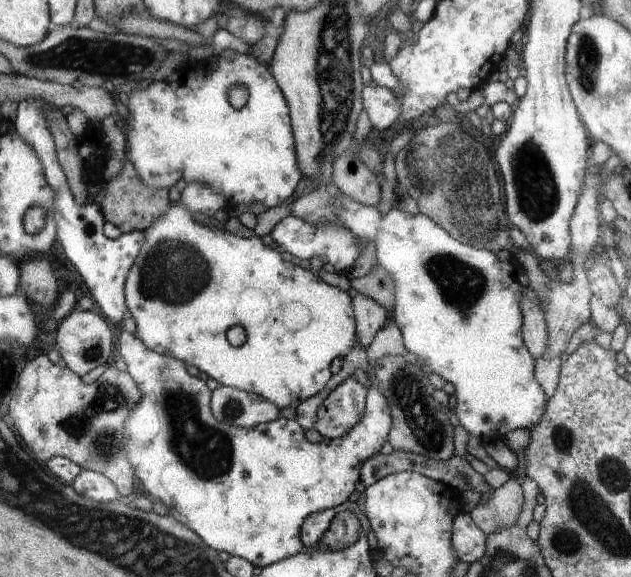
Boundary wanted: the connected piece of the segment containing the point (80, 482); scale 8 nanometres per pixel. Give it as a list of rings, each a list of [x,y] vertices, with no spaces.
[[[82,470],[70,485],[73,486],[75,492],[95,502],[113,502],[121,498],[113,482],[98,472]]]

